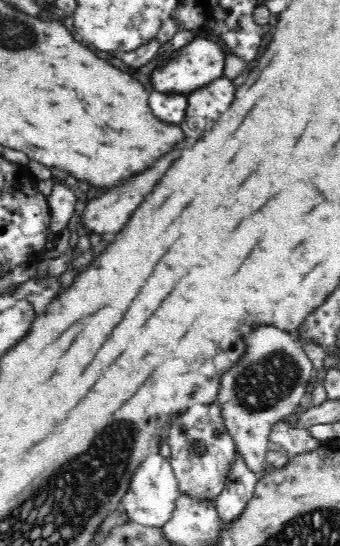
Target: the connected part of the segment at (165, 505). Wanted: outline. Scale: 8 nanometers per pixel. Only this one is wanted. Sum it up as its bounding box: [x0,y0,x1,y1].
[120,453,179,528]

